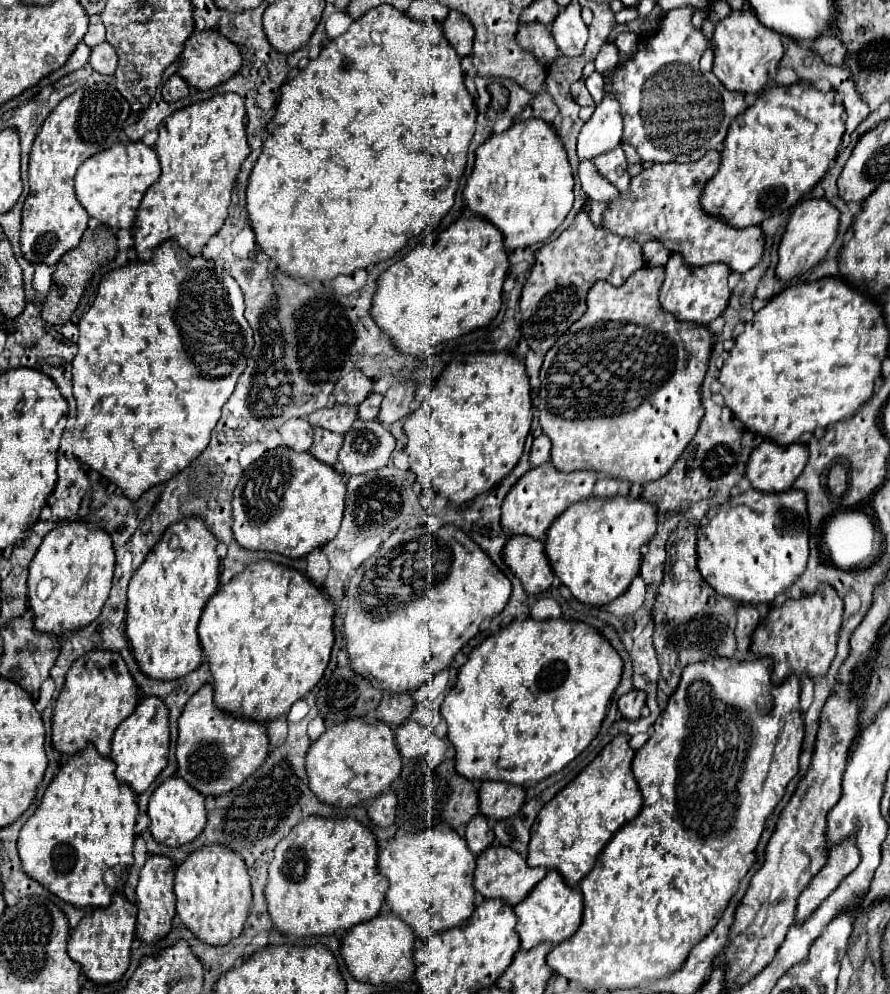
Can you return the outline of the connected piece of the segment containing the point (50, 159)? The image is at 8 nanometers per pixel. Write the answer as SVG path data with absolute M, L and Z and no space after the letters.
M100 83L82 87L70 97L62 99L44 121L30 153L30 195L24 201L20 231L22 255L32 265L56 265L66 251L78 247L90 217L76 199L74 175L88 157L122 141L122 127L128 115L130 105L126 99L110 85Z

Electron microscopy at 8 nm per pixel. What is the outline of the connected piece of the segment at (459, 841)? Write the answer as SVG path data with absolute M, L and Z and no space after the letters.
M438 825L420 835L394 837L378 855L378 869L388 879L386 903L392 913L412 927L416 937L430 941L434 935L462 925L474 911L474 863L466 841L448 825Z

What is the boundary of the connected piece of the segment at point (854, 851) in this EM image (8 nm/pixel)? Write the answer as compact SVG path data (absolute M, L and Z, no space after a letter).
M846 839L846 843L838 843L838 847L832 847L828 863L814 875L814 879L804 887L802 895L798 897L796 905L796 921L806 919L822 899L826 899L838 883L858 867L858 847L854 847L854 839Z

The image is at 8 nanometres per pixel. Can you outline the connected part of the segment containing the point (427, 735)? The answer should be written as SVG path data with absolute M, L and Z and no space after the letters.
M408 719L396 729L394 741L398 745L398 751L404 759L420 757L426 753L438 753L442 755L446 751L446 741L438 739L432 731L428 731L422 723Z

